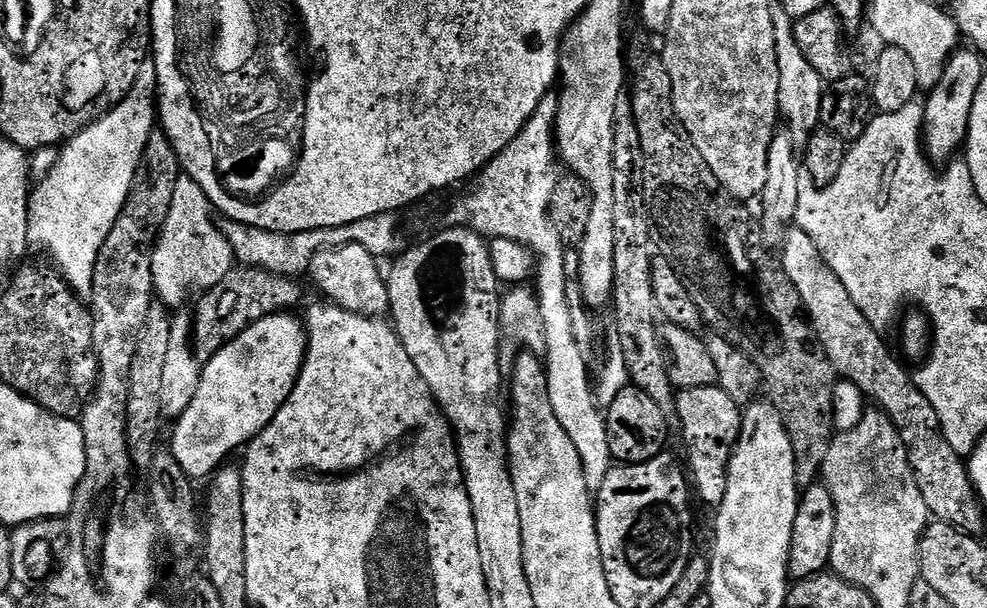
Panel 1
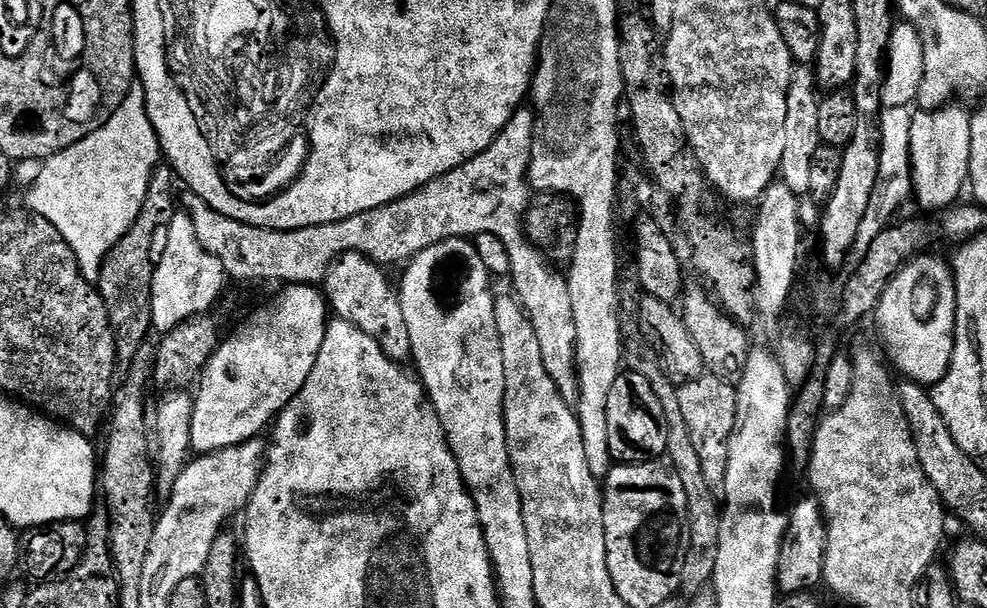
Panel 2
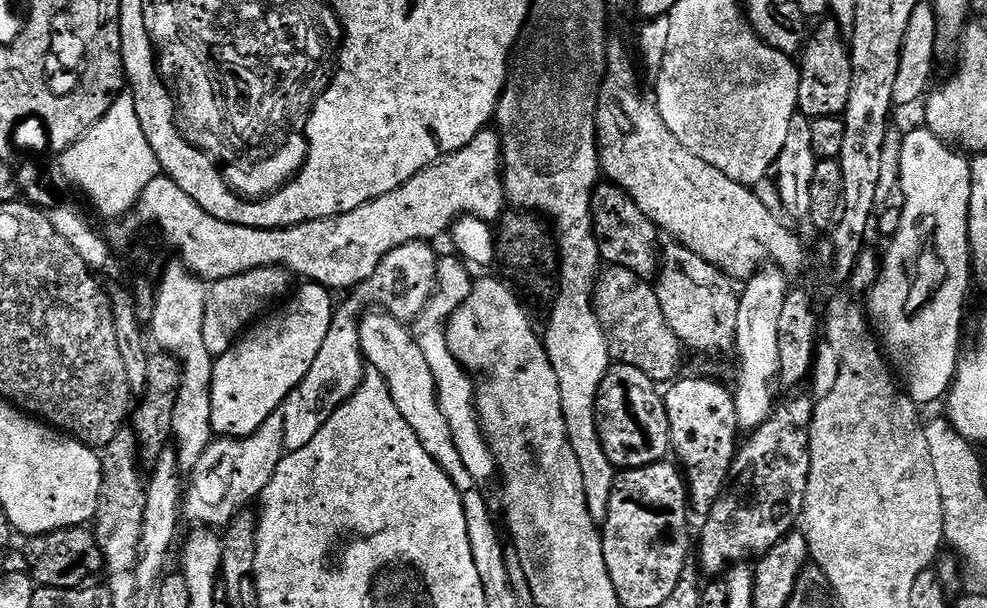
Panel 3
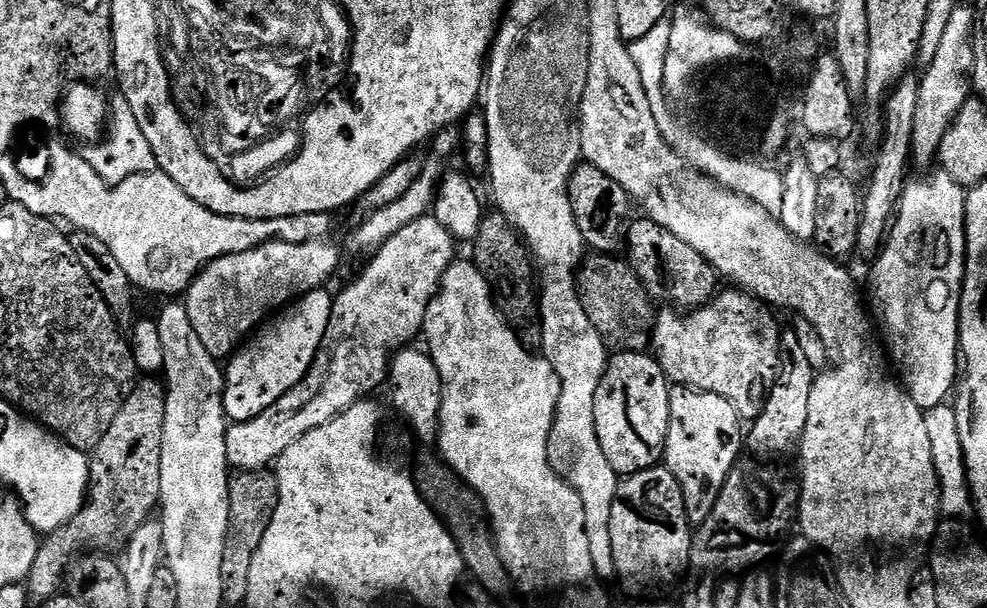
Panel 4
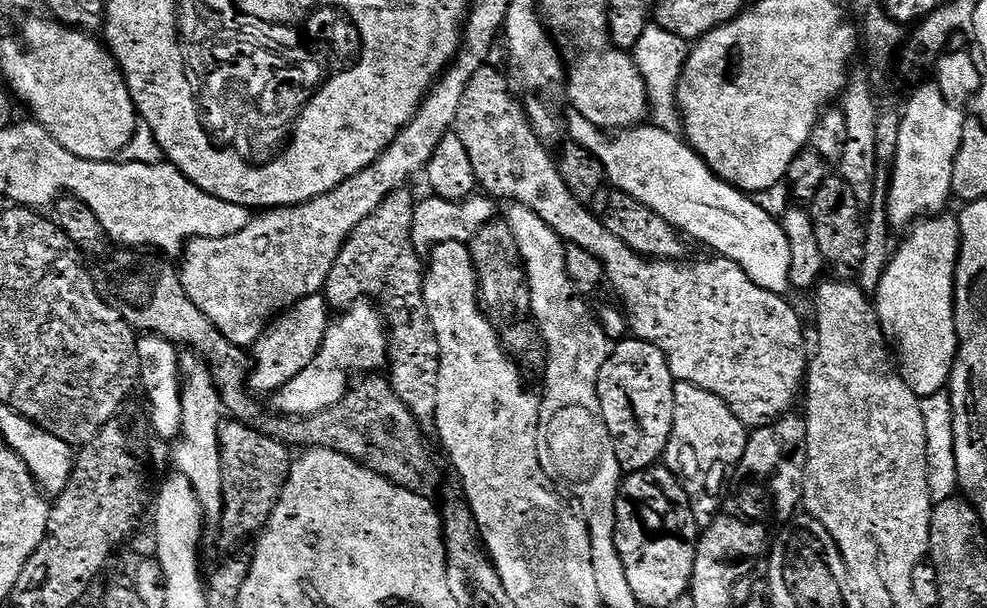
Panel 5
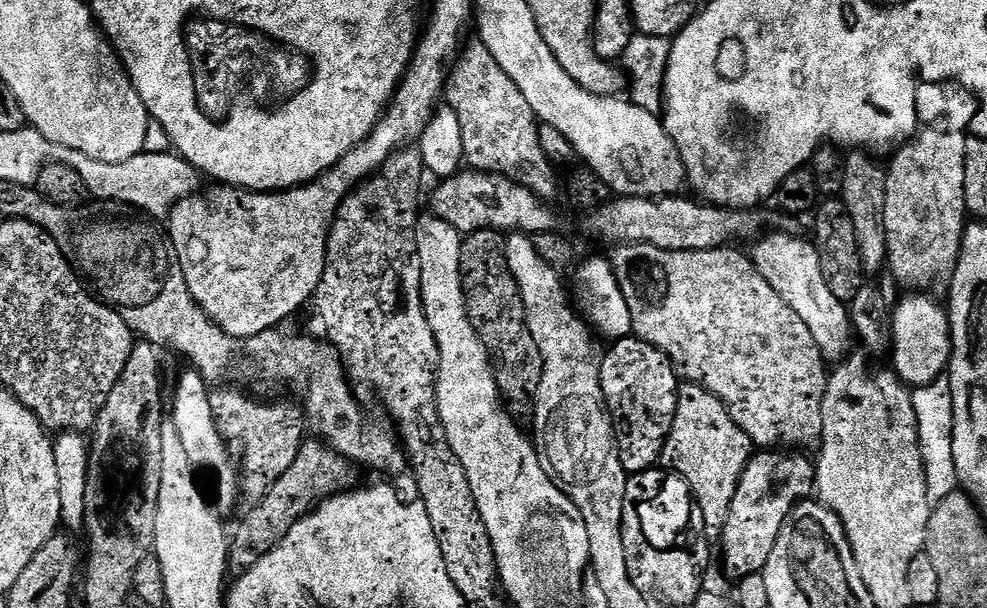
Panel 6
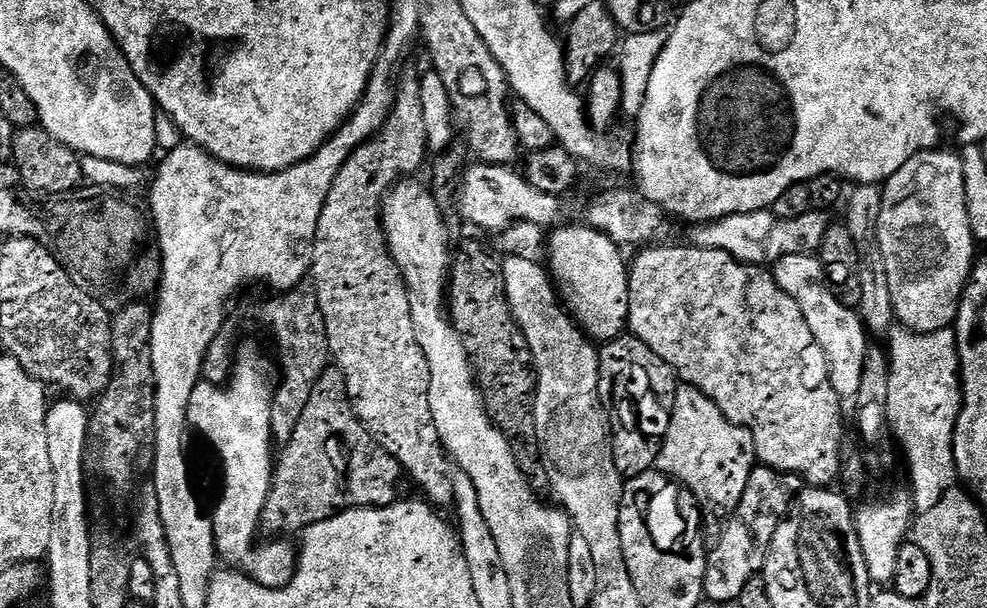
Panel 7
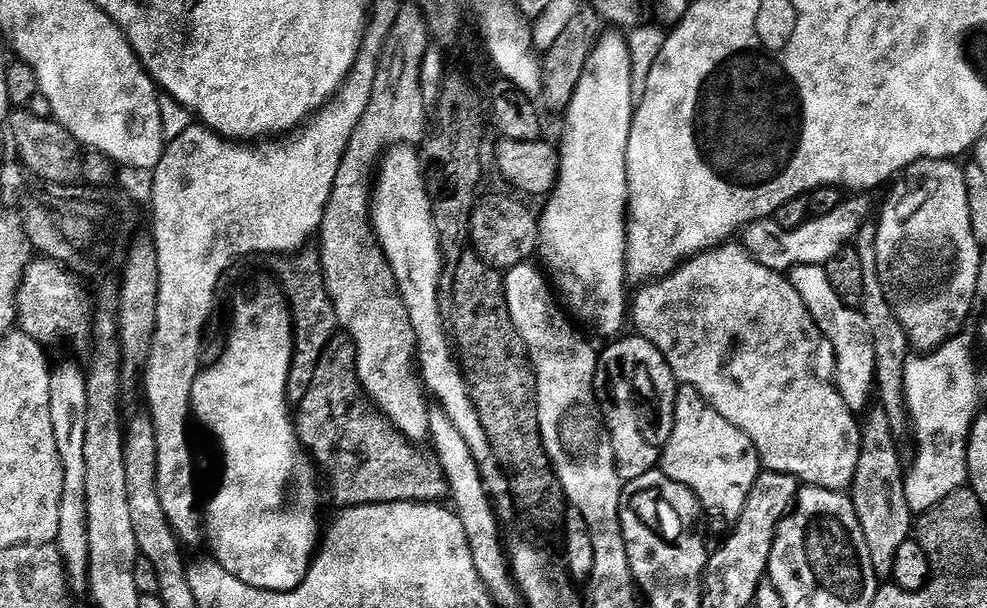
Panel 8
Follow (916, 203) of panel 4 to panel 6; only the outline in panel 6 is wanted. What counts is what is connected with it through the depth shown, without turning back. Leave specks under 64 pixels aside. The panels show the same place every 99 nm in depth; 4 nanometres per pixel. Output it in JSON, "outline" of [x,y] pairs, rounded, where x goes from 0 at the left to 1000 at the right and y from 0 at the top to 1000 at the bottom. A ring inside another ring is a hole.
{"outline":[[[916,484],[902,513],[902,594],[903,604],[917,633],[925,640],[938,637],[959,613],[960,594],[965,590],[965,536],[955,498],[943,493],[940,484]]]}

